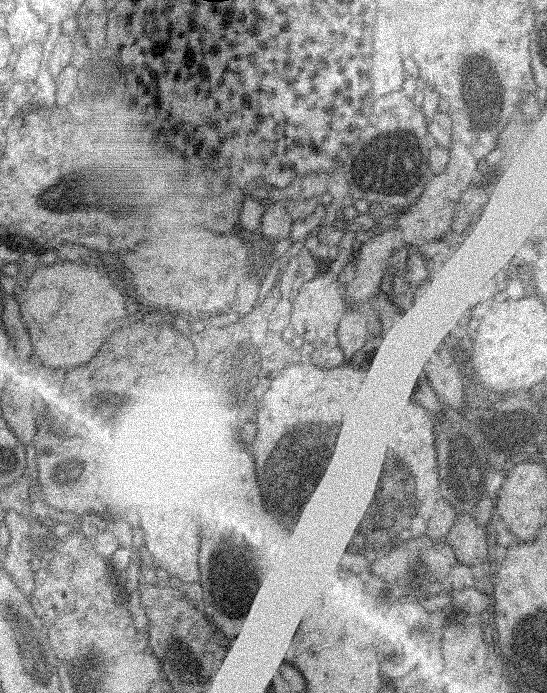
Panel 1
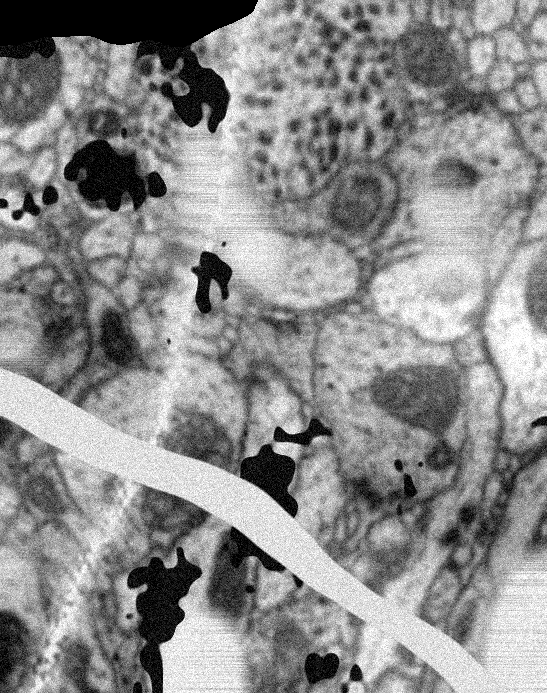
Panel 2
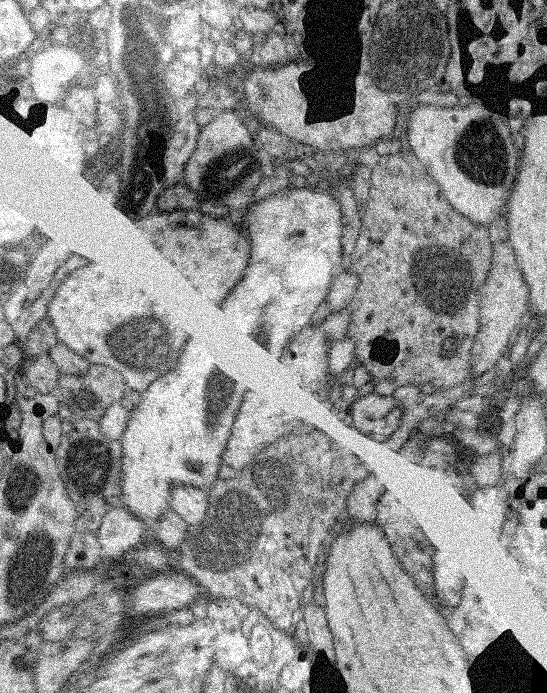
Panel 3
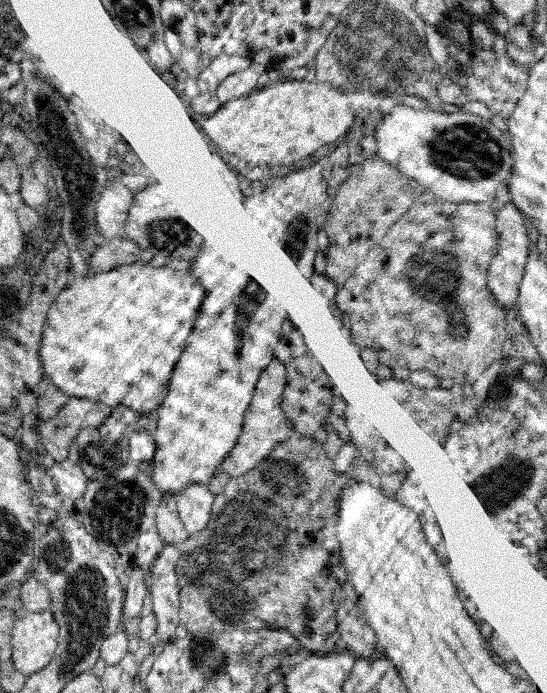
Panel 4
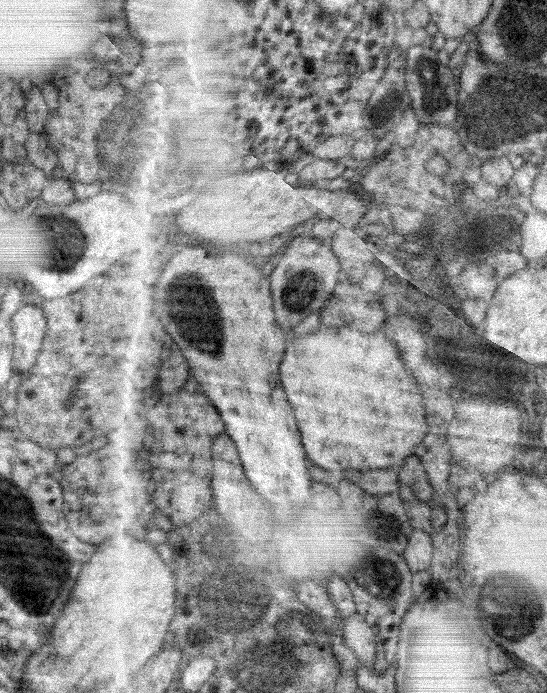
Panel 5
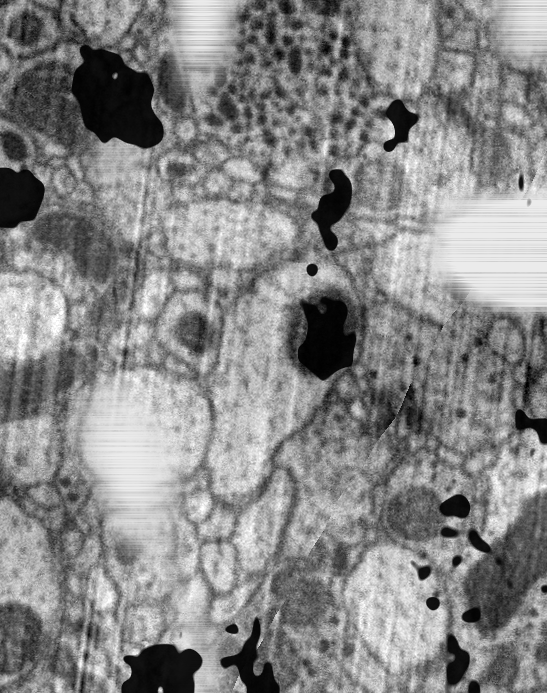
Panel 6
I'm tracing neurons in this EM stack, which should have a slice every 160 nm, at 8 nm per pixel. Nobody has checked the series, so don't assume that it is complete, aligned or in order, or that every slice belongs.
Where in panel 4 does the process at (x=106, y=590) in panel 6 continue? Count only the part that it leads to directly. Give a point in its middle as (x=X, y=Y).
(x=71, y=480)

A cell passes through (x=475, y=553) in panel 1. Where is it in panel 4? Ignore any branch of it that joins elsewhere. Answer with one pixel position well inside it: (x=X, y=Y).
(x=54, y=435)

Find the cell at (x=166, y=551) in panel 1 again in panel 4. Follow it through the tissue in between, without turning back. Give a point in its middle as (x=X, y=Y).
(x=265, y=428)

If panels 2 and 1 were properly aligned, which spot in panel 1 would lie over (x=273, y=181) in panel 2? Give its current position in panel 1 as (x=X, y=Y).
(x=235, y=183)

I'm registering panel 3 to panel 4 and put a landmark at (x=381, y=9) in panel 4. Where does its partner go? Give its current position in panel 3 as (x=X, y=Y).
(x=413, y=9)

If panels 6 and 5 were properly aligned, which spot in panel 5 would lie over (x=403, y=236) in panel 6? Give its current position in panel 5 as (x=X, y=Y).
(x=115, y=196)

